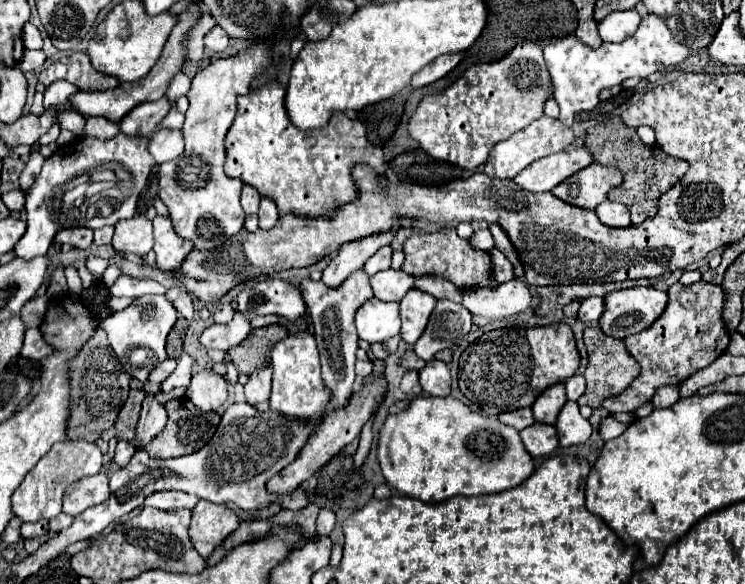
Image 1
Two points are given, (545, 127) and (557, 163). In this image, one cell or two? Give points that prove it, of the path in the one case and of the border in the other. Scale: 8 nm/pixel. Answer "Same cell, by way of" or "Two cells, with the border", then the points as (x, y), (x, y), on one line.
Two cells, with the border (514, 179), (530, 164), (570, 148)

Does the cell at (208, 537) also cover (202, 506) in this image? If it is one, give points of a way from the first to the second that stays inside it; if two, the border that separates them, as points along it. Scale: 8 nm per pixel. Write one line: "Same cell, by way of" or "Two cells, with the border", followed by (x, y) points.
Same cell, by way of (204, 530)

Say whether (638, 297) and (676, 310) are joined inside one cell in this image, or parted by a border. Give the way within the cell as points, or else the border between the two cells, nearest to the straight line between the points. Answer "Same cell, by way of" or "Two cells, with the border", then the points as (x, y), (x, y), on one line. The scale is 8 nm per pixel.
Two cells, with the border (625, 339), (628, 336), (637, 334), (638, 332), (646, 331), (646, 328), (649, 328), (665, 312), (668, 303), (667, 292)

